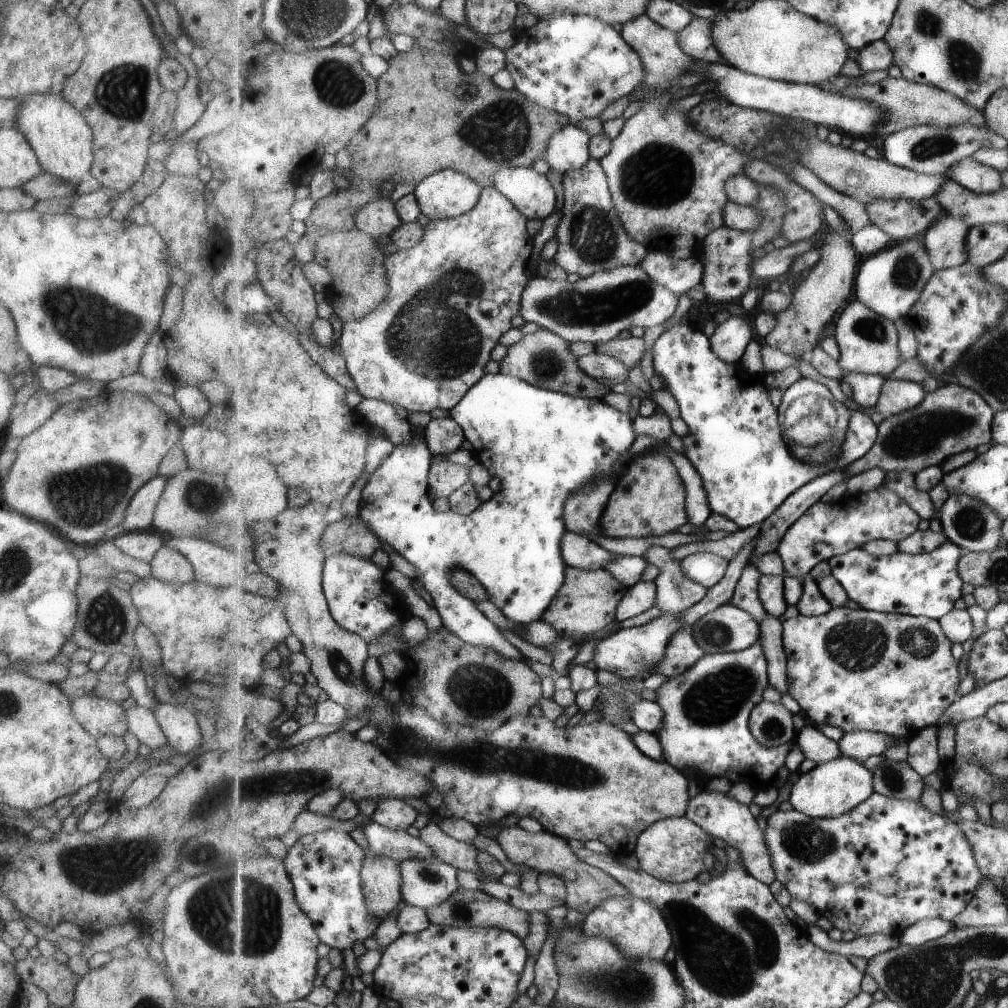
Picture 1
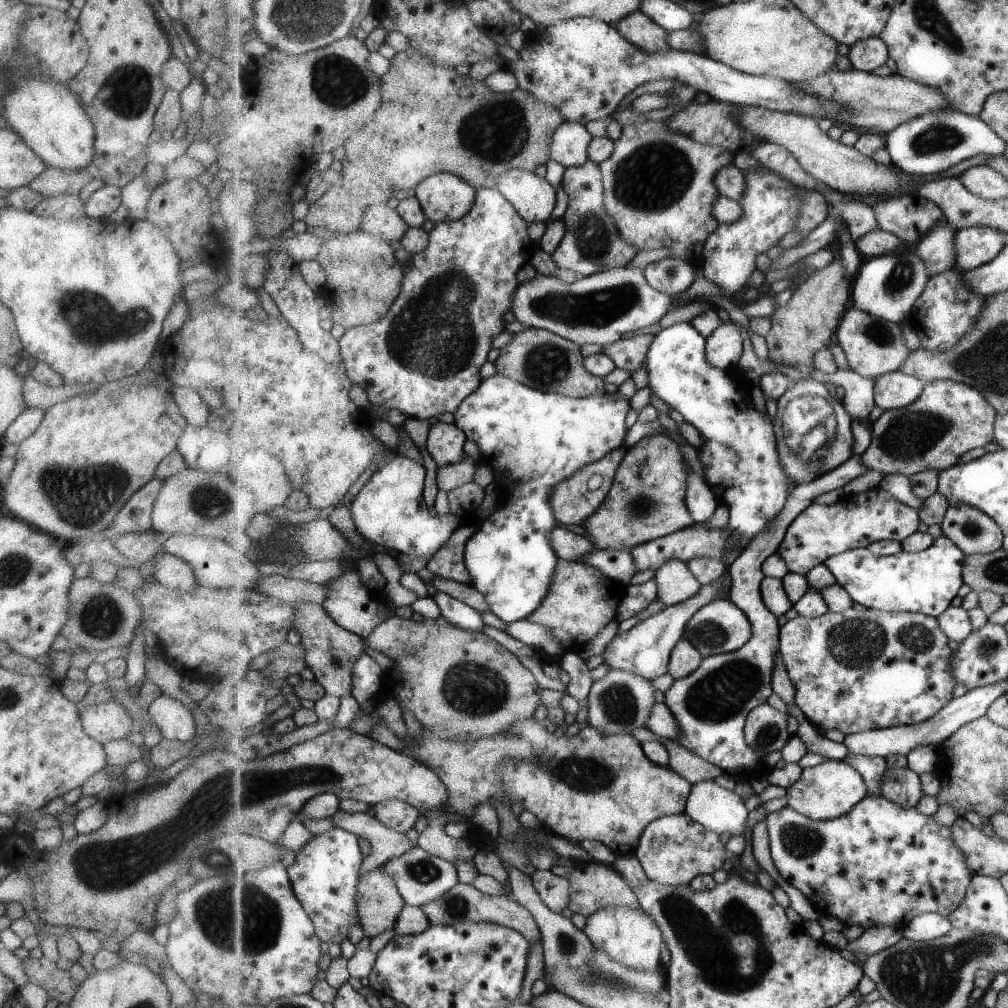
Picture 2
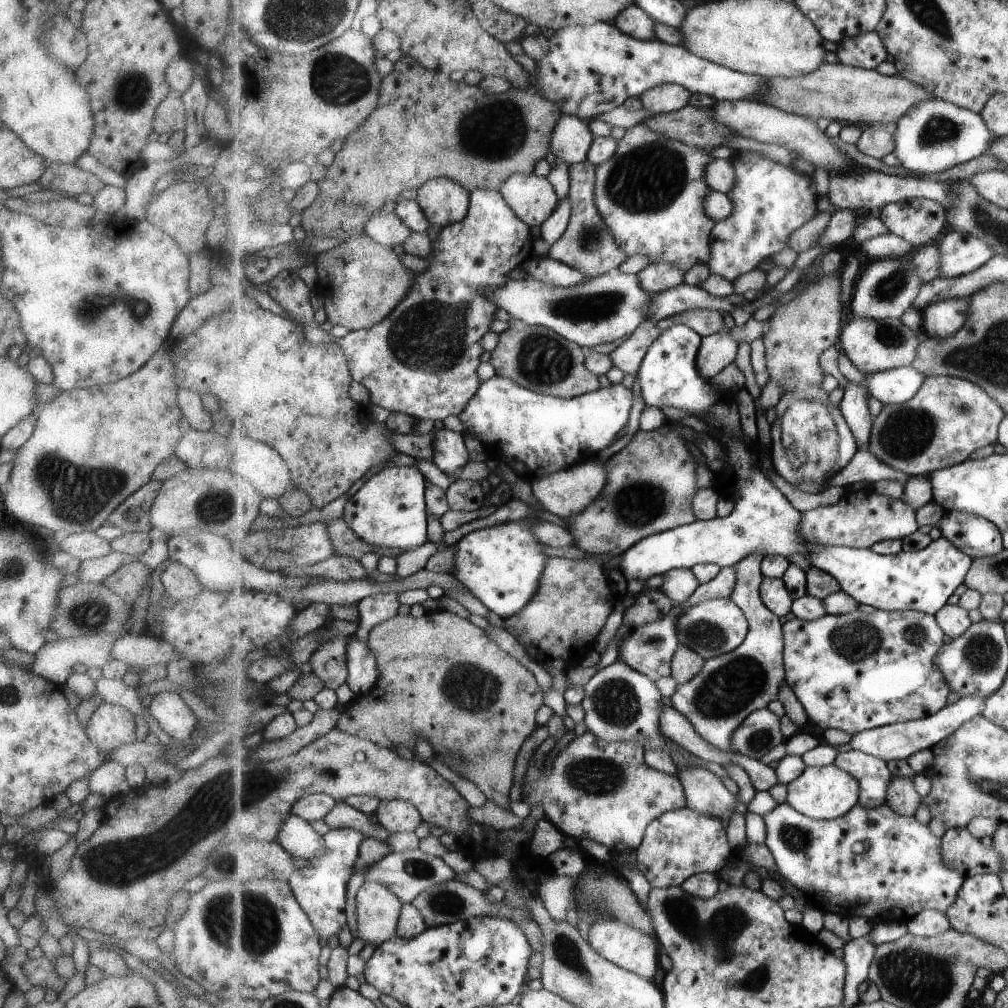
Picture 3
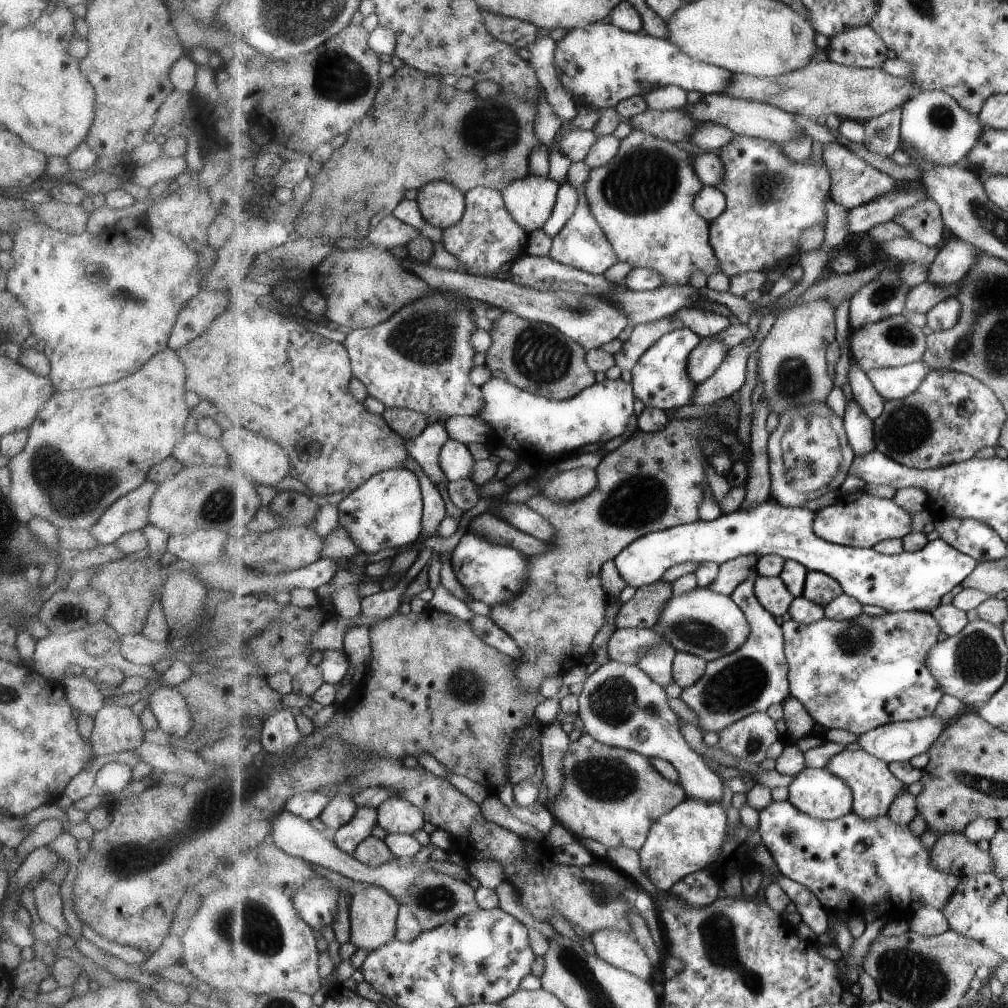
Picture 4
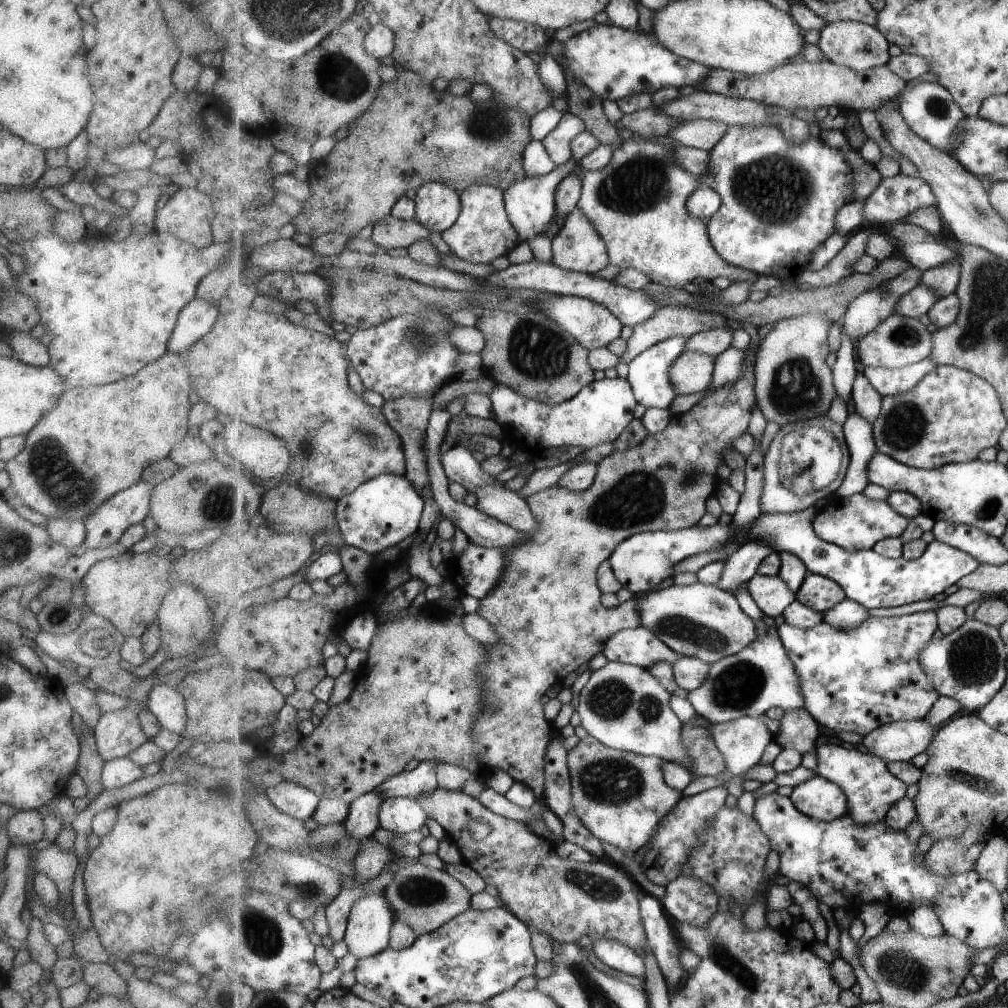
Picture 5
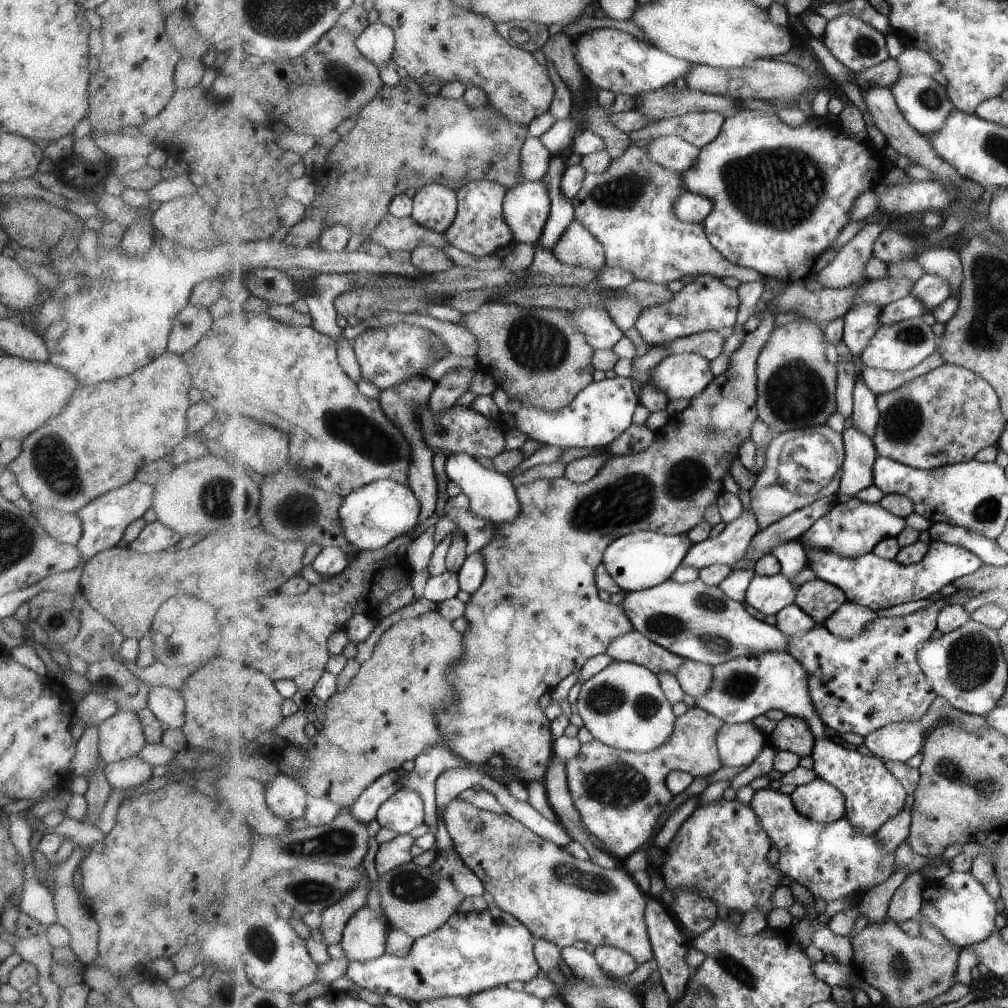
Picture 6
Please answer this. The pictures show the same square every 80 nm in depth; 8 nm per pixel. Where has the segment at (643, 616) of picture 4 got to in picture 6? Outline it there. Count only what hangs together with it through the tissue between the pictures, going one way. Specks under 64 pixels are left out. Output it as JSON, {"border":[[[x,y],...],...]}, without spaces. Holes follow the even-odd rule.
{"border":[[[774,317],[765,318],[754,332],[746,333],[744,343],[733,353],[731,360],[731,368],[729,372],[725,372],[723,376],[716,376],[715,380],[709,384],[702,394],[693,399],[693,404],[681,414],[669,419],[669,422],[663,430],[655,432],[655,440],[647,446],[647,450],[643,452],[635,452],[635,454],[627,455],[611,455],[607,460],[607,464],[601,468],[601,471],[589,482],[585,484],[571,482],[571,480],[562,477],[557,479],[539,479],[529,484],[523,484],[516,488],[517,496],[521,500],[521,516],[515,522],[505,522],[499,524],[501,532],[497,534],[497,538],[493,542],[489,542],[487,548],[481,550],[481,554],[485,554],[485,562],[489,562],[489,576],[483,584],[481,590],[477,594],[473,594],[470,602],[466,604],[464,618],[471,622],[469,632],[465,632],[465,654],[463,654],[463,662],[457,662],[457,666],[453,666],[453,670],[449,670],[449,678],[453,684],[457,686],[461,698],[455,706],[449,706],[445,710],[441,710],[437,714],[437,722],[441,724],[441,730],[445,730],[445,738],[449,738],[449,746],[453,746],[453,750],[468,762],[483,766],[489,764],[492,756],[503,756],[504,764],[507,767],[517,770],[521,774],[521,780],[525,783],[542,783],[546,778],[549,769],[549,762],[552,762],[554,756],[554,744],[556,739],[553,737],[552,721],[545,716],[545,710],[539,708],[539,700],[547,692],[552,692],[554,687],[565,680],[569,674],[575,671],[581,671],[587,662],[598,655],[607,653],[609,646],[612,646],[615,638],[620,638],[623,634],[628,634],[636,627],[633,626],[629,614],[625,614],[623,606],[611,605],[603,602],[599,598],[599,588],[597,587],[596,569],[604,562],[605,550],[619,540],[623,536],[627,536],[633,532],[639,531],[656,531],[670,536],[689,533],[693,528],[697,527],[699,522],[705,518],[705,512],[709,506],[718,505],[717,500],[724,493],[725,476],[730,474],[733,462],[739,459],[739,450],[741,446],[751,440],[751,432],[755,428],[755,422],[759,419],[758,410],[758,377],[757,366],[761,352],[765,349],[765,344],[769,342],[771,334],[775,328]]]}

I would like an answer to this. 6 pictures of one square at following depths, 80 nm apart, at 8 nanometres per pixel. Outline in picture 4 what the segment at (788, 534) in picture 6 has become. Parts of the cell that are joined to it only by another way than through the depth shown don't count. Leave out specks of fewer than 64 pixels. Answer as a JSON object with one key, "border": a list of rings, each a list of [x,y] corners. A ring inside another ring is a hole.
{"border":[[[745,554],[745,556],[740,556],[735,560],[725,562],[721,565],[719,576],[715,582],[707,588],[717,592],[717,594],[732,596],[733,592],[753,574],[753,570],[761,558],[762,556],[757,556],[757,554],[749,554],[749,556]]]}

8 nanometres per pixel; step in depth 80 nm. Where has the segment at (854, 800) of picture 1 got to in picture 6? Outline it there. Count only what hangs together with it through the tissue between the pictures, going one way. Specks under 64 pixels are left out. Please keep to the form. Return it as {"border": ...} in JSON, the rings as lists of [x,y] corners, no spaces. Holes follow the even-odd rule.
{"border":[[[820,777],[810,784],[797,787],[791,799],[796,804],[796,811],[815,822],[838,822],[848,809],[845,794]]]}

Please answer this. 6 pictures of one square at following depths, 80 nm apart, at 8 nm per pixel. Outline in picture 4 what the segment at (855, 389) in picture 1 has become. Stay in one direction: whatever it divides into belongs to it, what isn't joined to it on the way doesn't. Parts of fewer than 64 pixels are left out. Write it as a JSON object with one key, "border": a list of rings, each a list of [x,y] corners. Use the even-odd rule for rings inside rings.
{"border":[[[854,397],[846,403],[843,420],[857,456],[875,449],[874,421]]]}

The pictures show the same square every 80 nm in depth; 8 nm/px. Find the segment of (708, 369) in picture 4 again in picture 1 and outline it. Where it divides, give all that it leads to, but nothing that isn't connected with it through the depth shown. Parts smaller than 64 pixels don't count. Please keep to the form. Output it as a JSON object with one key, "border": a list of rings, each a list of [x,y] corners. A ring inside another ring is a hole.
{"border":[[[730,317],[718,325],[710,339],[713,352],[721,360],[737,364],[743,358],[747,344],[757,340],[757,332],[743,318]]]}

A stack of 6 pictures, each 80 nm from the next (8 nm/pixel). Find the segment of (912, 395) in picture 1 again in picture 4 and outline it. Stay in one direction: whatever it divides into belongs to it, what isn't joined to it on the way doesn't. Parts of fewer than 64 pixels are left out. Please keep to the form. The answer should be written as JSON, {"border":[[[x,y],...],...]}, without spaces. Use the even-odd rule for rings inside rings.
{"border":[[[923,361],[899,367],[885,367],[866,372],[877,392],[888,400],[903,400],[919,390],[932,372]]]}

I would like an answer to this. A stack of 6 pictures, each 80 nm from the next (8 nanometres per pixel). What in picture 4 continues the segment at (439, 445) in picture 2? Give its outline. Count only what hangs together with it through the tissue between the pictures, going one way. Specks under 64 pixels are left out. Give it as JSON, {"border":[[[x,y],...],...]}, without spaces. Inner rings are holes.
{"border":[[[449,438],[441,450],[440,466],[445,472],[446,479],[457,481],[471,479],[471,470],[475,466],[475,458],[471,456],[471,450],[467,444],[459,442],[457,438]]]}

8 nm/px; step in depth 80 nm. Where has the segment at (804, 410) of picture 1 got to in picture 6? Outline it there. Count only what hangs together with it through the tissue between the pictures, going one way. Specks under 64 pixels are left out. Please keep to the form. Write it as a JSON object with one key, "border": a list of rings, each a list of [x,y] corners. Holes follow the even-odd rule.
{"border":[[[827,424],[814,431],[793,434],[787,430],[774,434],[766,450],[761,476],[749,490],[752,508],[761,526],[759,531],[817,502],[819,498],[837,495],[845,474],[845,458],[844,431],[836,432]]]}

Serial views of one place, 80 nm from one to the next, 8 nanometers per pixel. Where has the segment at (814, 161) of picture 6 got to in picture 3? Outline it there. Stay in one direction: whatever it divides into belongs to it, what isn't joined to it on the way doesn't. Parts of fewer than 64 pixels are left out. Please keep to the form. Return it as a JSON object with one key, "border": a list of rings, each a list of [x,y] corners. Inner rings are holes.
{"border":[[[737,150],[728,160],[733,162],[737,176],[736,186],[728,194],[735,202],[735,212],[716,222],[709,240],[711,260],[706,266],[710,273],[718,274],[734,285],[737,278],[757,269],[761,260],[787,248],[789,236],[819,214],[817,201],[820,196],[813,178],[757,152]]]}

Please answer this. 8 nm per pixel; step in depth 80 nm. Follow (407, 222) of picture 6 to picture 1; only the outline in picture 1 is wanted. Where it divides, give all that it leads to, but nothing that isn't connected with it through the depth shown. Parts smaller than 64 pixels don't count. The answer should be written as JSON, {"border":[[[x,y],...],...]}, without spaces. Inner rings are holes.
{"border":[[[389,196],[373,199],[366,204],[356,216],[356,227],[371,236],[388,236],[404,222],[396,209],[396,202]]]}

